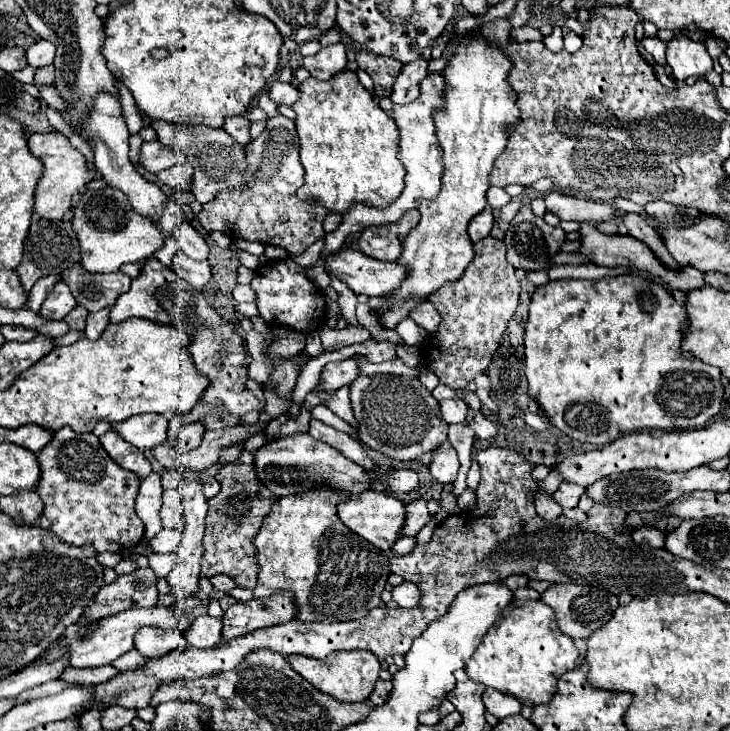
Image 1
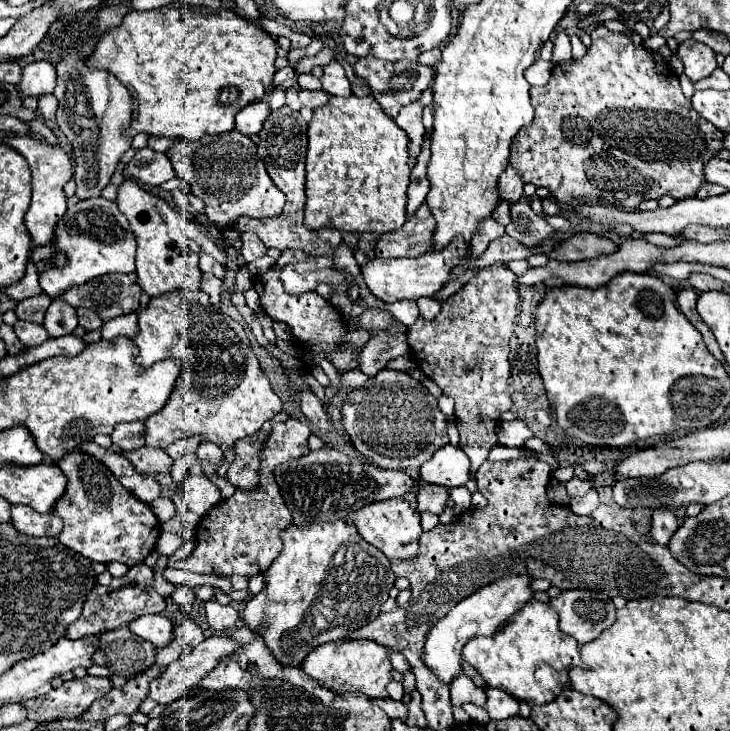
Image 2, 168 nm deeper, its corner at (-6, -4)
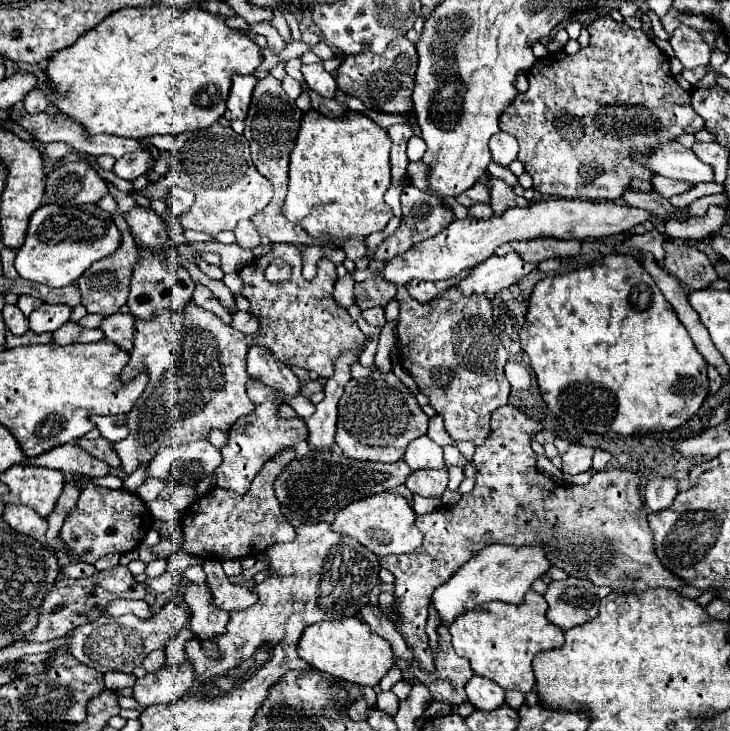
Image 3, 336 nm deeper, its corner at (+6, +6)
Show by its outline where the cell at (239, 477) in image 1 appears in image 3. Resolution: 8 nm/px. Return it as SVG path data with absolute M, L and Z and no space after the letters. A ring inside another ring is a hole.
M294 450L280 452L276 460L268 462L264 470L254 478L250 492L244 496L224 488L212 488L208 494L192 502L192 506L182 514L184 550L204 560L228 560L256 556L276 542L292 542L296 534L288 534L290 524L286 522L280 502L274 496L276 476L292 462L292 458Z

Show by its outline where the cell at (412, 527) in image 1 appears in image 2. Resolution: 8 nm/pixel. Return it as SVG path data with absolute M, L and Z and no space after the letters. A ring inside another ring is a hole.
M420 482L418 488L418 512L432 512L432 514L442 514L448 502L450 490L444 486L432 486L426 482Z

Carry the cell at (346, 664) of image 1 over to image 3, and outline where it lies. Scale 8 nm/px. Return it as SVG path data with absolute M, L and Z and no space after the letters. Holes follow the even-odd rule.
M356 616L308 626L298 644L298 654L312 668L332 678L340 678L360 686L376 686L394 664L394 654L390 644L378 634L374 634L368 628L368 624Z

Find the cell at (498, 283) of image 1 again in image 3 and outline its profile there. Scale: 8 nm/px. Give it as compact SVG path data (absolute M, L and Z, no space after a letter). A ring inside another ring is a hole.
M396 285L396 298L400 300L400 322L398 322L398 352L402 366L410 372L422 394L428 398L428 404L444 418L444 428L452 440L470 440L476 446L486 440L490 434L490 416L496 408L508 404L510 382L504 376L504 364L508 352L502 346L502 340L496 336L492 310L484 294L464 296L458 288L448 288L428 304L418 306L410 314L410 294L403 285Z

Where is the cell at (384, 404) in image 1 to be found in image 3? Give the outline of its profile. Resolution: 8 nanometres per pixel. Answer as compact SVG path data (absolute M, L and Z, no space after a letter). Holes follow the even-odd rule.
M378 368L364 380L350 380L338 404L336 444L350 460L396 462L404 456L404 448L428 430L428 416L420 410L410 390L396 374L382 374Z

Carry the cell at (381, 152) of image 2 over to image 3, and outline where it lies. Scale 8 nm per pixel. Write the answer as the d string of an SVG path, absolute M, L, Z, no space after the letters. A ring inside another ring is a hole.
M314 110L304 114L296 146L290 154L290 182L288 182L288 194L286 194L286 200L284 200L284 206L282 206L282 212L290 222L302 226L308 232L308 236L312 236L312 238L320 238L320 236L328 236L330 240L344 240L344 238L354 238L354 236L366 238L374 232L384 230L386 224L392 218L392 210L384 202L384 192L388 190L388 186L390 186L390 140L388 140L388 134L386 134L384 128L380 128L378 124L374 124L368 116L364 116L360 112L348 112L340 118L328 118L328 116L314 112Z

